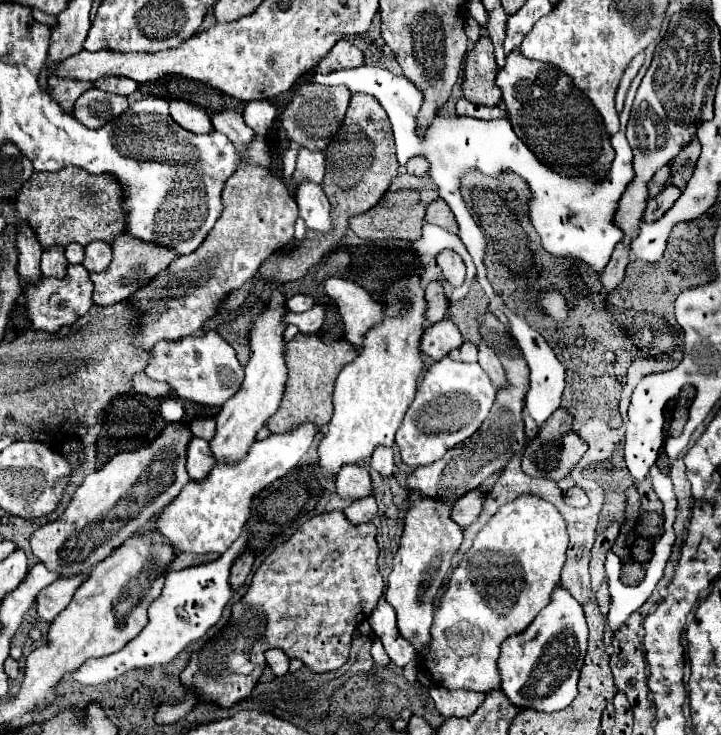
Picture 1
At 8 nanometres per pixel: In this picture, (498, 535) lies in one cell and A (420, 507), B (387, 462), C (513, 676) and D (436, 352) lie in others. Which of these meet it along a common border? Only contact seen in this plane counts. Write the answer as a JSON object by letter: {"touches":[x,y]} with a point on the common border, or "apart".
{"A":{"touches":[429,635]},"B":"apart","C":{"touches":[520,633]},"D":"apart"}

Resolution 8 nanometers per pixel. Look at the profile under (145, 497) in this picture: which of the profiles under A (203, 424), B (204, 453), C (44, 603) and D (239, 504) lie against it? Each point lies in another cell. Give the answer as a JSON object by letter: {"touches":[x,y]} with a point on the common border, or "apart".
{"A":{"touches":[190,430]},"B":{"touches":[186,459]},"C":{"touches":[75,574]},"D":{"touches":[170,501]}}

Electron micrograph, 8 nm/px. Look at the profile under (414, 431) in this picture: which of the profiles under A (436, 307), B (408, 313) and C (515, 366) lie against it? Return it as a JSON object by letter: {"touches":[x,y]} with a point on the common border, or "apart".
{"A":"apart","B":{"touches":[409,406]},"C":{"touches":[464,439]}}

